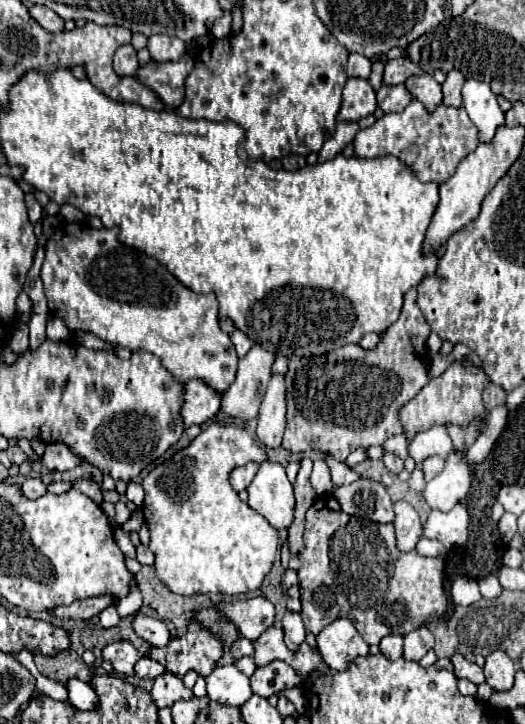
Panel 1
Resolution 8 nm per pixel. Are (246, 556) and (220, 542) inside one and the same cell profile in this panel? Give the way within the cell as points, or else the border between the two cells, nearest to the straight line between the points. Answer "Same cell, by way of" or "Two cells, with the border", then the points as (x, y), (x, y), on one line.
Same cell, by way of (240, 538)

